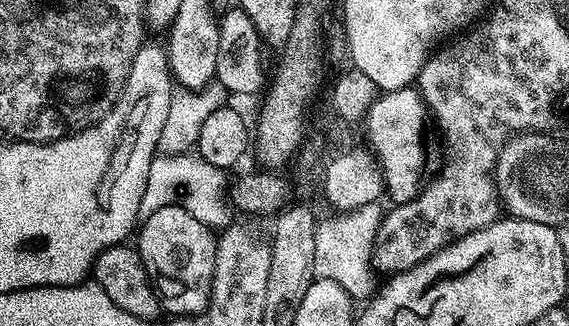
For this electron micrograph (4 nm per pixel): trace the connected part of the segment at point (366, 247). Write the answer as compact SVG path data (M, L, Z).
M379 201L363 204L357 210L332 216L334 218L329 222L321 221L316 228L316 239L314 240L316 278L334 280L334 284L338 284L354 300L364 297L367 299L373 293L372 249L376 243L380 221L386 213L385 207L381 206Z

